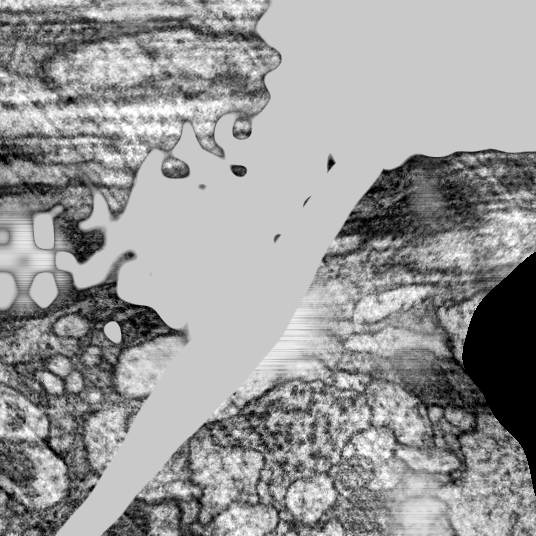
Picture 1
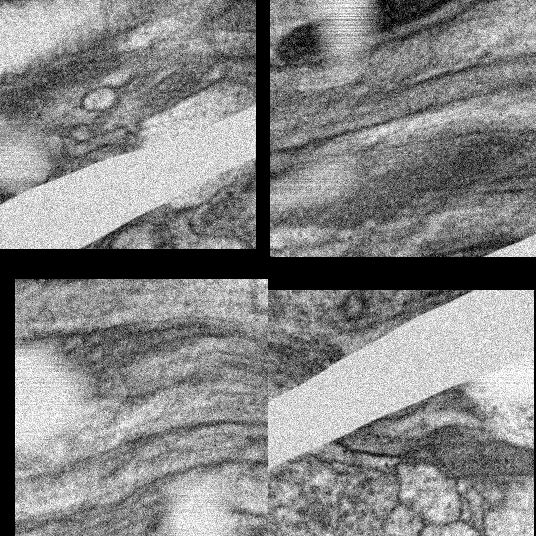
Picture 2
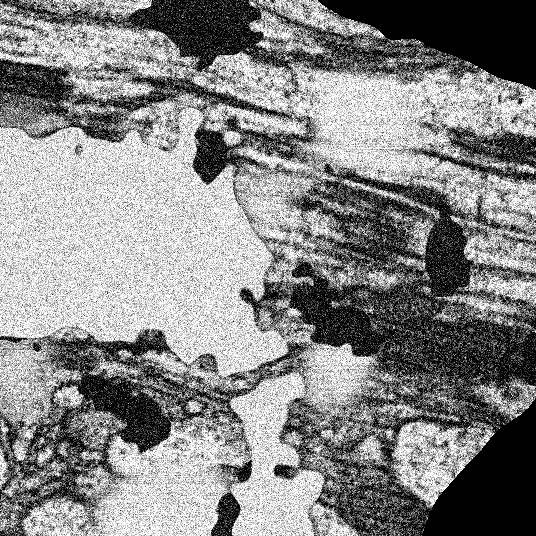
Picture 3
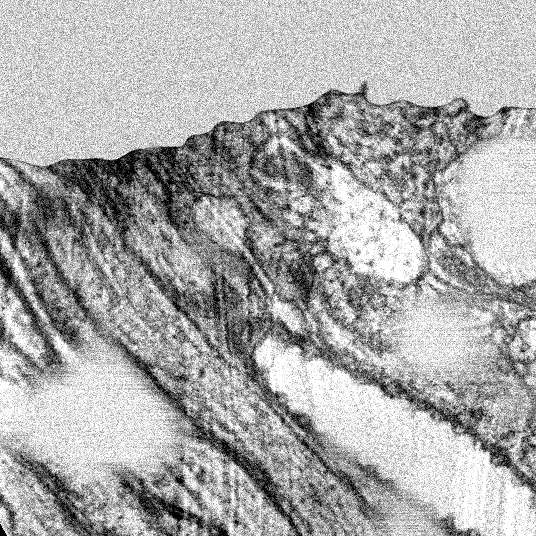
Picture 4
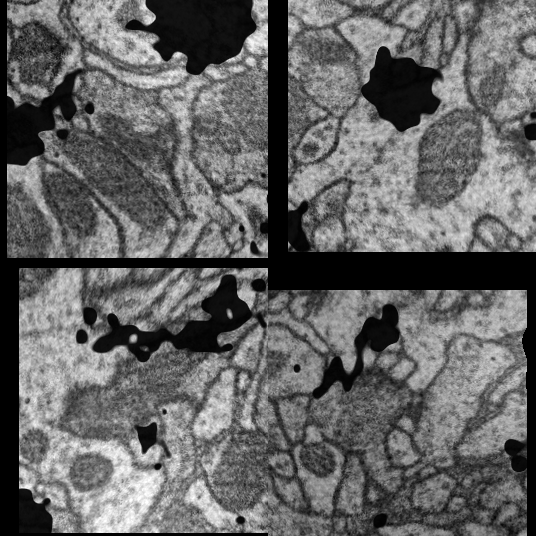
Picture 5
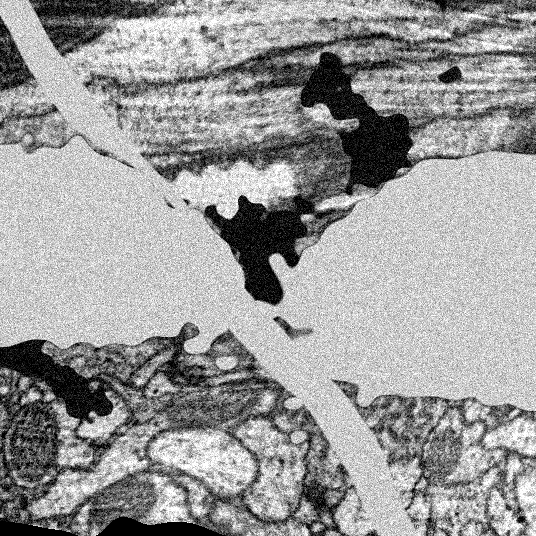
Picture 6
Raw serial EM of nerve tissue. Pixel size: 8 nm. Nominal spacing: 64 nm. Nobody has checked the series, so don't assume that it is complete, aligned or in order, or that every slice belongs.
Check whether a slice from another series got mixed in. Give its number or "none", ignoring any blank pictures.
5

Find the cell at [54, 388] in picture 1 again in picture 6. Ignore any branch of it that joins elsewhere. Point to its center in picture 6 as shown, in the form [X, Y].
[161, 385]

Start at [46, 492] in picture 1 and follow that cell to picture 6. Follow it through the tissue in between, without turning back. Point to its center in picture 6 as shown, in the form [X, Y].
[39, 441]

